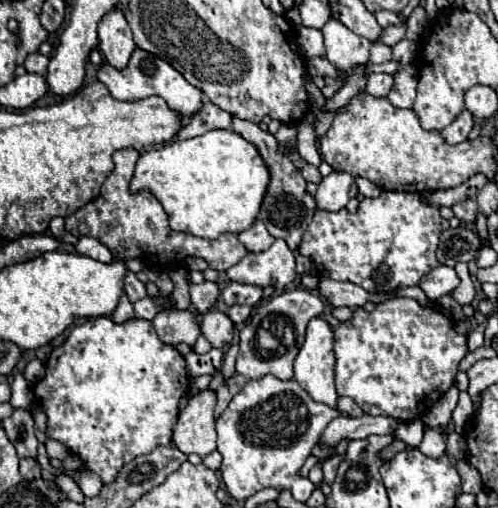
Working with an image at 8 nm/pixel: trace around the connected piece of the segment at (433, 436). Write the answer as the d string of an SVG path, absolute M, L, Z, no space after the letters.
M425 427L423 441L421 441L421 451L429 457L441 457L445 453L445 437L441 435L441 429Z

